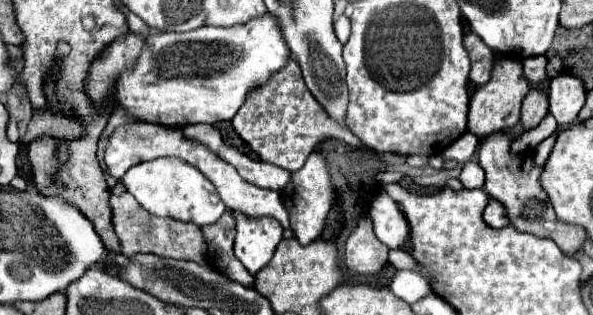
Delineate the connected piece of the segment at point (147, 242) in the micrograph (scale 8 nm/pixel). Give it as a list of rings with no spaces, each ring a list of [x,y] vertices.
[[[123,192],[121,196],[111,194],[111,208],[113,208],[113,228],[121,242],[121,250],[127,258],[135,254],[157,254],[161,258],[175,258],[175,260],[191,260],[197,264],[205,264],[205,238],[199,226],[185,224],[173,218],[159,218],[143,210],[137,200]]]

